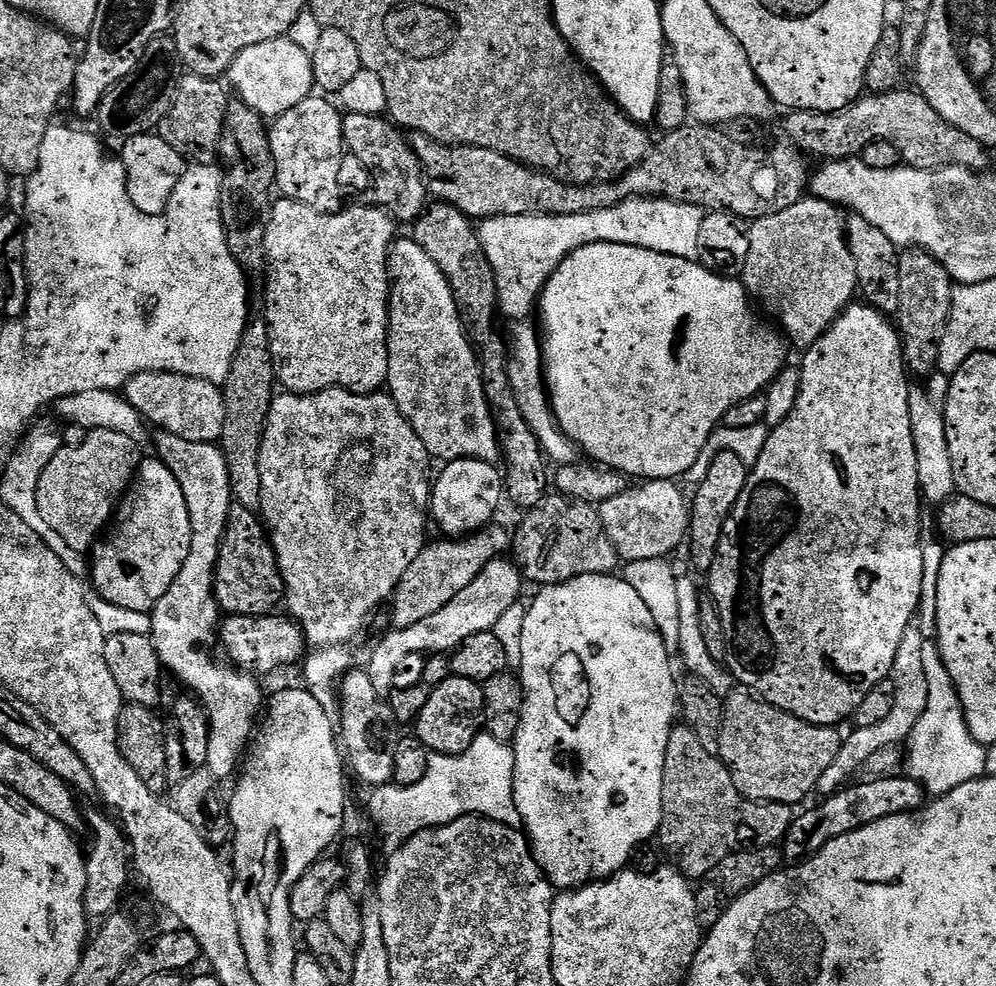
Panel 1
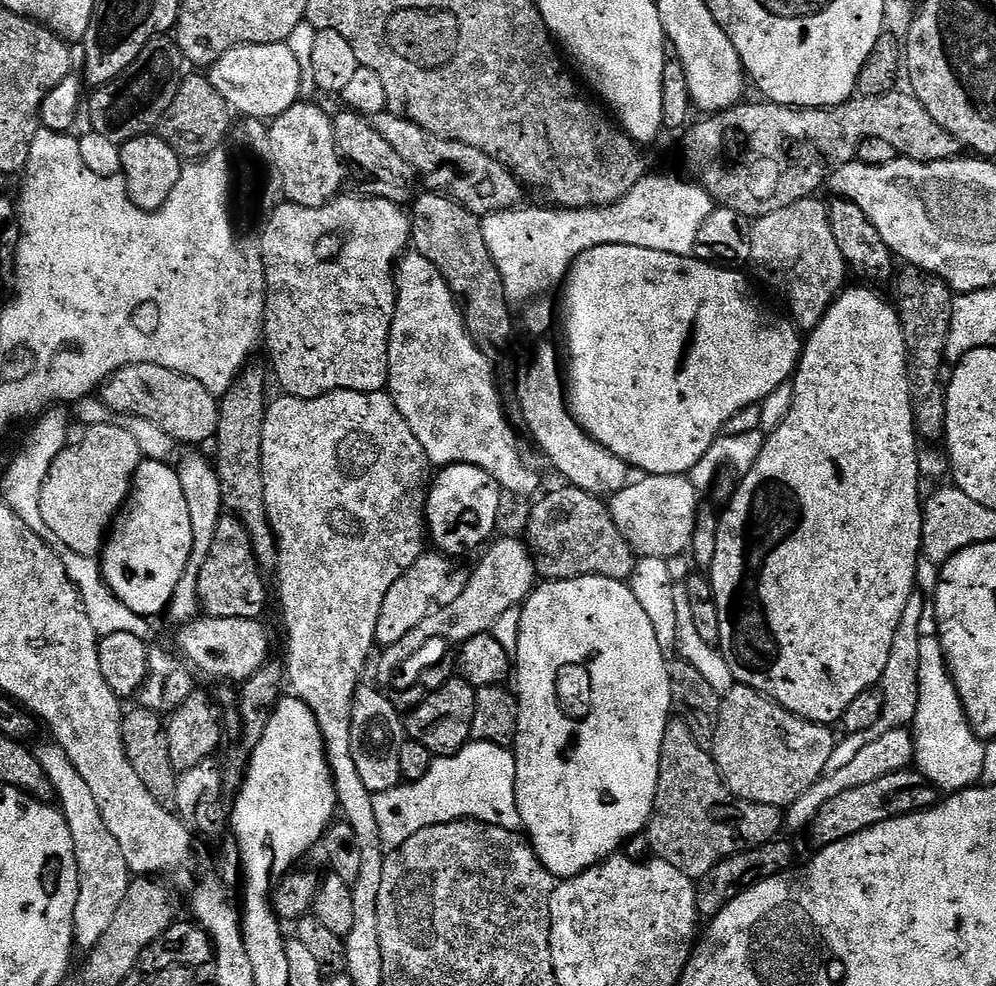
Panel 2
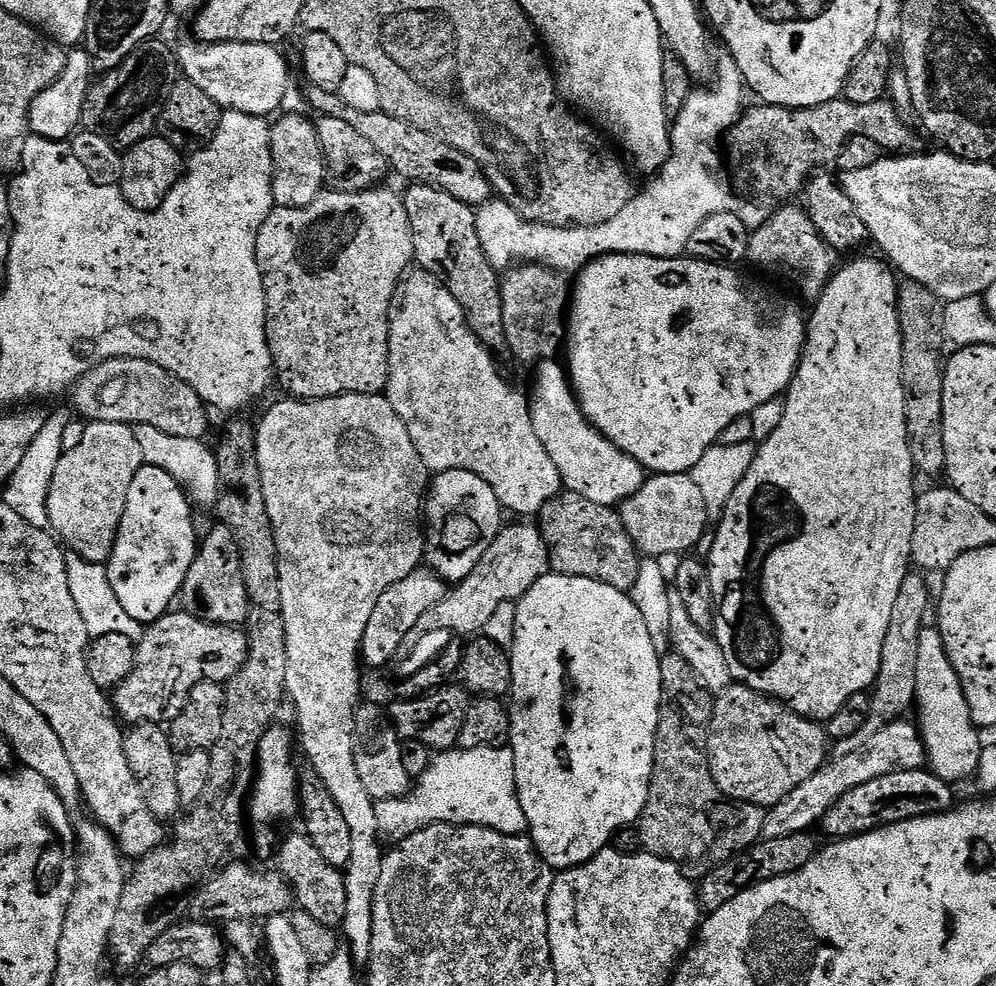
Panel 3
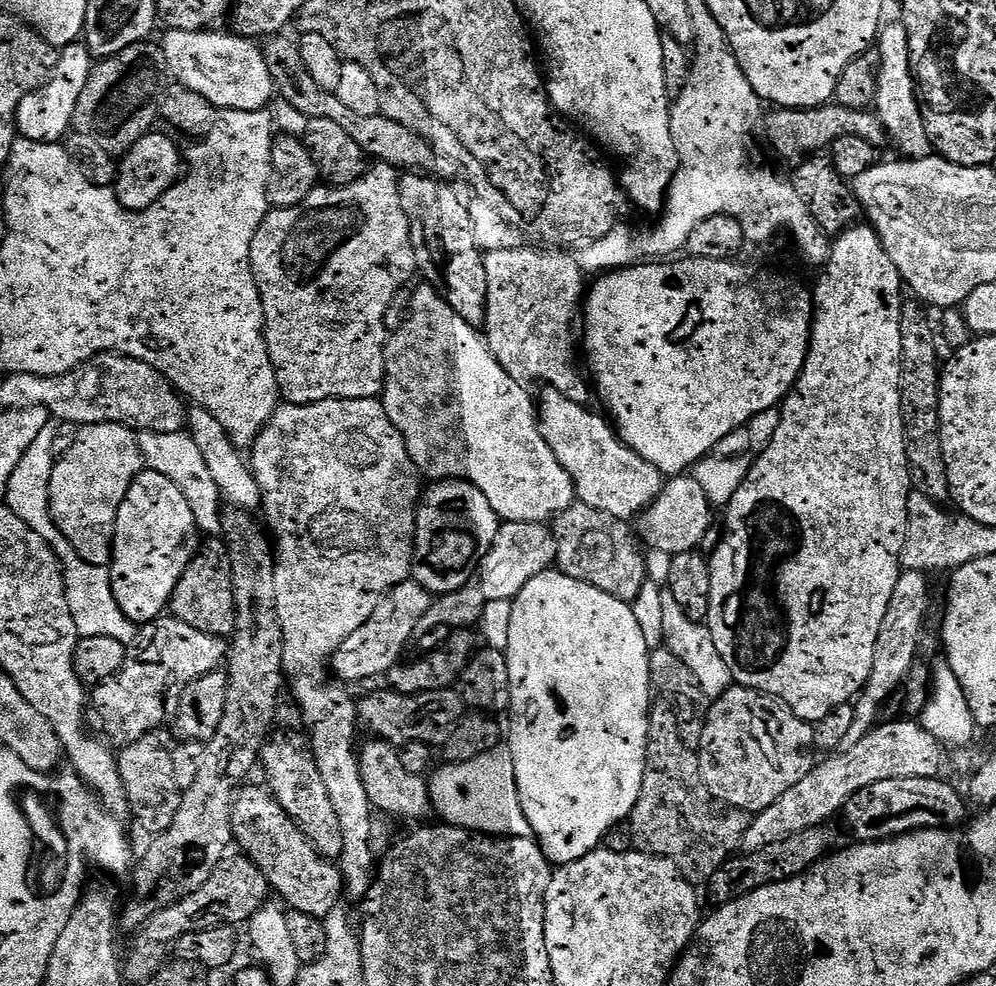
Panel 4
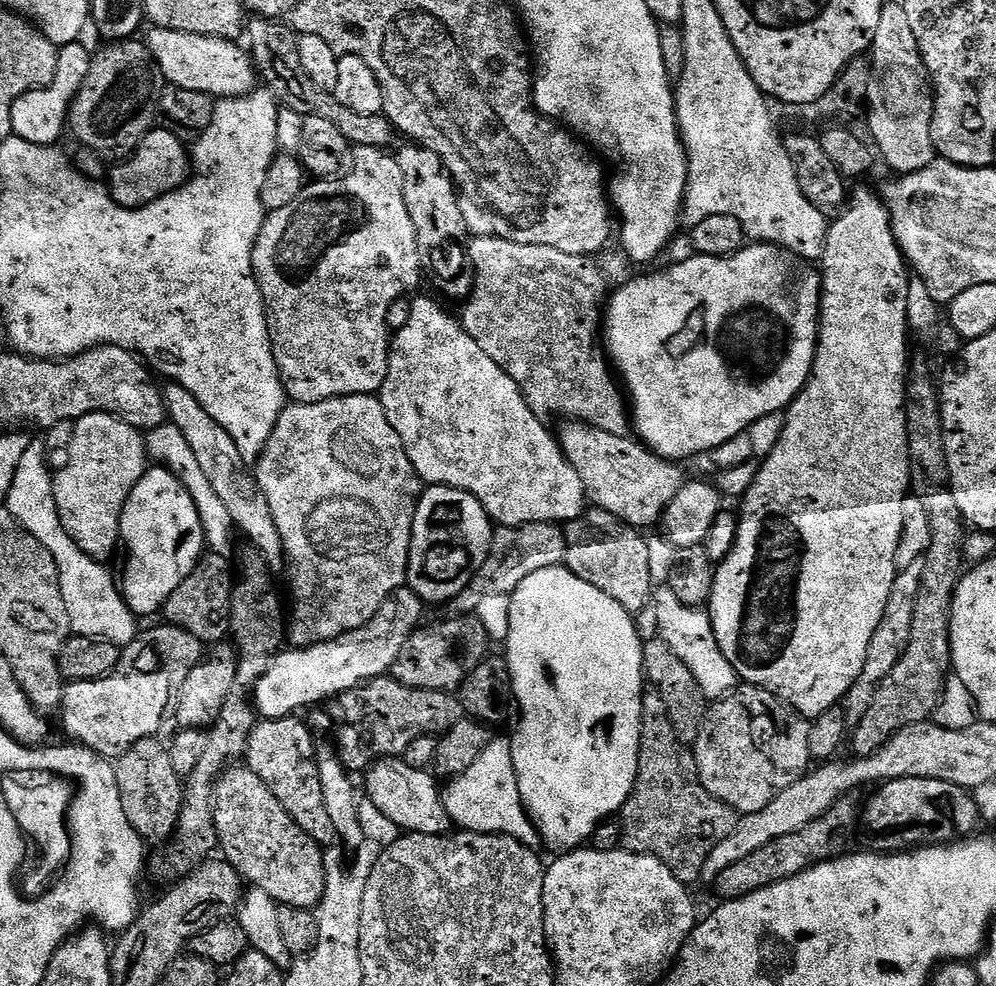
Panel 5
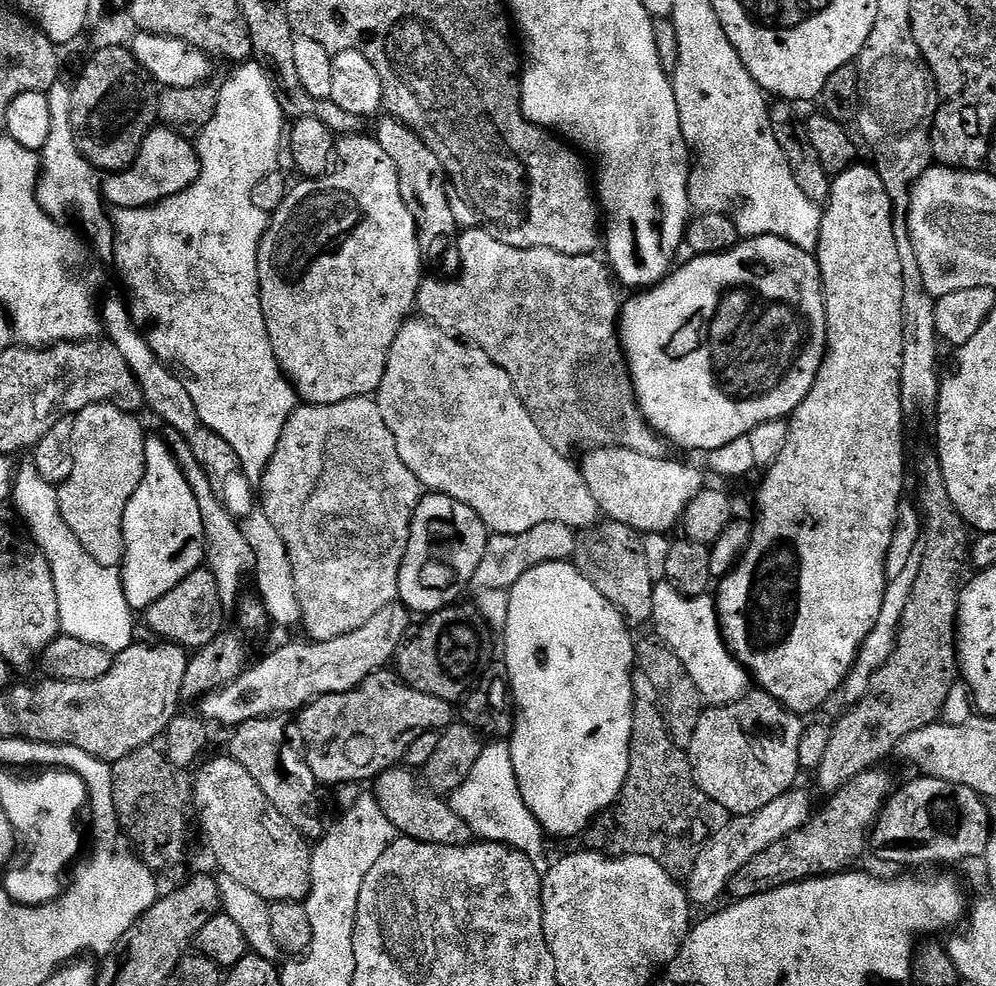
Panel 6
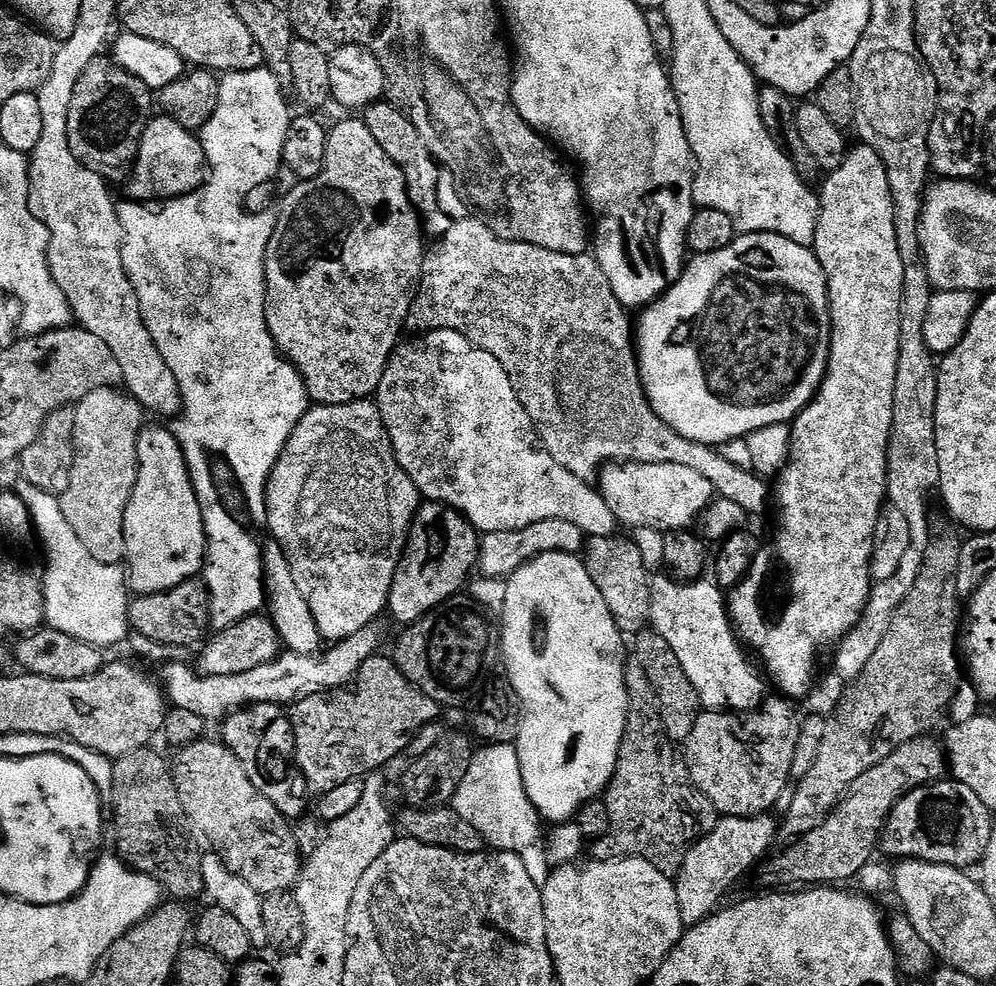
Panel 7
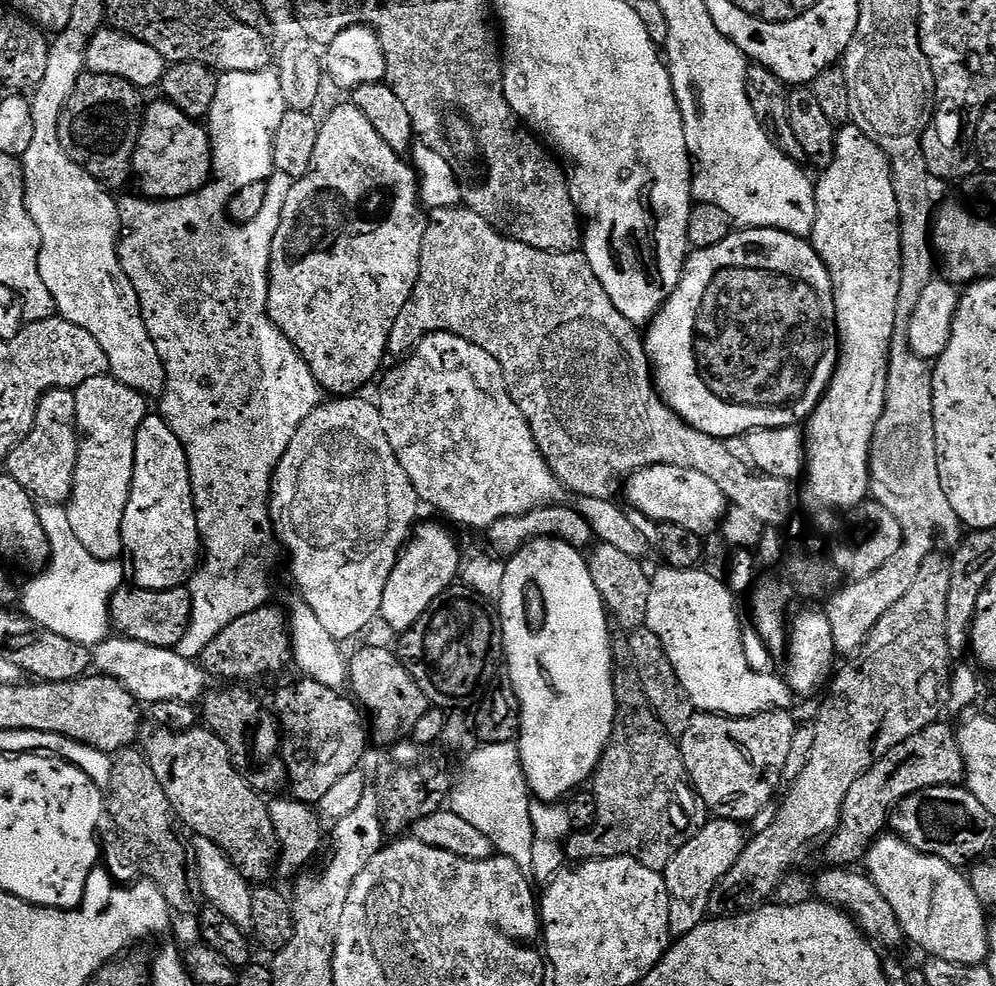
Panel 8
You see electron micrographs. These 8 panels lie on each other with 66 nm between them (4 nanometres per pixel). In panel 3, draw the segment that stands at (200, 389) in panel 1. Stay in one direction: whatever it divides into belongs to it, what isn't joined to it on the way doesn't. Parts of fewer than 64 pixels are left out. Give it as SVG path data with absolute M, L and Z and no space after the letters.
M114 358L94 365L71 389L71 396L71 407L88 422L153 428L174 438L204 440L207 437L210 409L198 398L194 386L186 386L186 382L162 370L162 366L142 358Z

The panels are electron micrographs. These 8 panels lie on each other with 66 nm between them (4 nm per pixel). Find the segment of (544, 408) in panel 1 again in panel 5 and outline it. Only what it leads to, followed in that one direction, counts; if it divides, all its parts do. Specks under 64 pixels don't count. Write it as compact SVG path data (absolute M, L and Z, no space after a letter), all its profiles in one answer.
M572 418L561 426L558 431L558 443L564 452L564 457L578 470L578 478L582 478L584 495L595 507L614 514L619 520L641 530L648 530L652 523L663 517L666 506L678 494L678 490L686 483L686 476L679 472L677 465L670 460L664 460L656 455L651 448L645 446L639 439L628 436L615 436L592 424L582 424Z

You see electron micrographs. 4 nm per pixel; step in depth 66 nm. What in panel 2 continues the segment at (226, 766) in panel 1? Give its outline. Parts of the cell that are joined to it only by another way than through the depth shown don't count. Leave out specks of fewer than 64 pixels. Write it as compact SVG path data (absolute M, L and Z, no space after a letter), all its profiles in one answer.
M188 456L178 464L178 471L182 482L182 494L186 494L186 506L190 506L190 526L194 530L194 546L190 554L190 562L182 574L182 582L178 582L178 590L174 590L174 598L168 603L166 616L167 619L170 618L174 623L180 624L179 626L184 626L197 619L201 611L198 586L200 567L202 562L206 562L206 554L210 554L210 545L214 542L214 530L225 509L222 486L219 484L219 476L211 459L203 460L200 456Z

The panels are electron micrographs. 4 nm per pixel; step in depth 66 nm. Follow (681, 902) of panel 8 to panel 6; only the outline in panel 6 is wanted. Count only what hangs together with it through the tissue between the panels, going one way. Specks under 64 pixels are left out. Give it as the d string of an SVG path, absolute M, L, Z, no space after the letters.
M796 786L791 792L783 792L778 798L774 798L774 802L762 806L762 810L754 814L732 816L705 844L694 866L688 871L686 891L689 901L699 906L714 903L720 895L723 897L728 891L730 878L734 878L734 874L738 874L738 870L742 870L742 866L746 866L746 862L754 858L754 854L762 854L766 846L774 846L774 842L786 838L786 834L794 834L794 830L798 830L807 820L811 820L813 815L811 794Z

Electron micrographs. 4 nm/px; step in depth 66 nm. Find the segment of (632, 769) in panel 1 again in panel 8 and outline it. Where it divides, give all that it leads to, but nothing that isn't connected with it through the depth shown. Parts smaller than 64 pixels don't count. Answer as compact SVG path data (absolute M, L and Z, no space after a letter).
M541 538L532 540L521 552L516 552L504 564L502 590L498 597L500 616L498 612L498 628L502 633L502 656L508 659L506 675L518 694L520 703L520 734L518 747L524 777L528 783L528 791L537 801L560 802L572 796L581 786L591 781L595 771L600 766L600 759L612 737L616 725L616 699L614 698L614 678L612 677L612 641L613 635L608 634L610 617L598 594L598 586L594 586L594 578L590 578L588 561L585 553L579 548L570 546L559 538Z

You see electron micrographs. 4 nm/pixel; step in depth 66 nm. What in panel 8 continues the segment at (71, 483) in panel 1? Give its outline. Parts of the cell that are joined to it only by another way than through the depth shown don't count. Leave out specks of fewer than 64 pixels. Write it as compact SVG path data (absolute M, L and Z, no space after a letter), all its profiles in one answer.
M110 374L95 376L82 386L74 389L76 393L76 426L79 432L80 449L74 470L72 497L67 502L70 527L78 542L94 554L94 558L107 561L119 561L124 552L122 542L122 514L126 514L126 502L130 502L130 490L134 478L134 450L138 426L150 414L149 401L141 392L130 390L122 382L118 382Z

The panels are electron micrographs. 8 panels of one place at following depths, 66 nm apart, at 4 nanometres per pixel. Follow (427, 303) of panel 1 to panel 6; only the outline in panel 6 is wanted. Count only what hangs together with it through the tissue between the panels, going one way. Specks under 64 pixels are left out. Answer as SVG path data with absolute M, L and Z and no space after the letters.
M409 318L404 321L404 325L398 330L398 334L394 338L394 342L390 346L390 354L386 362L386 374L380 383L380 389L374 393L376 405L382 410L382 418L386 418L386 426L390 426L390 434L394 434L394 442L398 442L398 455L402 457L402 462L406 462L406 466L410 466L410 474L414 474L414 478L418 478L421 489L427 490L429 493L440 492L443 496L454 498L458 502L462 502L466 506L470 506L470 510L474 510L474 514L478 514L478 518L482 518L484 525L488 527L489 533L501 536L502 534L526 534L526 530L534 530L534 526L542 526L542 522L562 522L566 526L570 526L574 530L583 530L592 527L601 519L602 513L598 502L594 502L594 494L590 494L590 486L586 486L584 476L580 472L579 467L575 463L571 464L569 457L565 453L559 452L554 446L550 446L550 442L546 442L546 438L542 434L542 430L538 430L538 426L534 422L534 418L530 418L530 414L526 410L526 406L518 398L518 394L514 390L514 386L510 382L510 378L506 374L506 370L502 370L495 364L489 356L484 353L481 348L474 348L467 343L461 342L457 337L453 336L451 332L444 332L436 324L430 323L423 318Z

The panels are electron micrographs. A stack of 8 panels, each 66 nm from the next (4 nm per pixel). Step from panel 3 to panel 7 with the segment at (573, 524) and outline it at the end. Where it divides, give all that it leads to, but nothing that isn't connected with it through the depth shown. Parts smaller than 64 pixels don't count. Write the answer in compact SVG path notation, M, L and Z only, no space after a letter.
M617 534L591 537L582 553L582 559L594 586L598 586L602 598L606 598L606 606L621 633L635 634L645 631L652 618L650 614L652 580L646 567L643 566L644 556L639 546L631 539L623 540L622 536Z

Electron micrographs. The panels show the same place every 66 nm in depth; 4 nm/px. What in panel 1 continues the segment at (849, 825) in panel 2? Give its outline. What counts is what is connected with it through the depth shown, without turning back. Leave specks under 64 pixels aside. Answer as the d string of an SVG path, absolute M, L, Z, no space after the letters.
M893 774L879 778L868 778L865 779L865 781L865 784L856 784L857 782L849 783L847 786L841 788L840 791L823 797L823 799L819 801L821 804L816 804L813 808L805 807L803 809L805 812L802 813L789 828L787 825L786 831L783 833L783 859L788 862L800 862L805 858L811 858L822 850L822 846L834 842L834 838L842 838L854 830L858 830L862 826L870 826L870 822L878 822L882 818L890 818L903 812L914 812L917 808L924 807L926 803L926 793L924 789L914 783L914 781L909 780L907 775Z

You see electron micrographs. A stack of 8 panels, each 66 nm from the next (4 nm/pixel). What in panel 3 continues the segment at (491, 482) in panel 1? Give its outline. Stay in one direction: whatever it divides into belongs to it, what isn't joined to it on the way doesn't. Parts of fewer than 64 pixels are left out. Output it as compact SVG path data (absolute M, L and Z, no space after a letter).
M466 470L439 473L426 497L426 564L441 580L455 586L482 562L490 542L500 533L502 509L494 490L478 474Z

